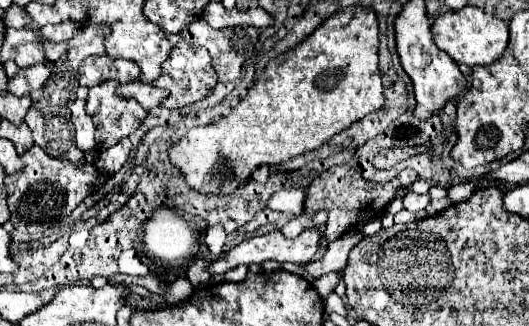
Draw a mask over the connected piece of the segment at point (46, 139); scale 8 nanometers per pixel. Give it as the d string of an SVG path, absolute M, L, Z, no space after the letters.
M84 28L78 30L70 40L68 40L68 52L50 64L50 78L46 80L44 88L32 92L32 106L26 114L26 124L30 126L32 134L34 134L34 142L52 158L62 158L62 160L70 160L76 164L84 164L86 156L82 152L78 152L78 146L74 144L74 124L70 120L70 104L76 98L76 90L78 90L78 68L82 64L82 60L86 60L92 54L104 54L104 46L102 46L102 30L96 28Z

